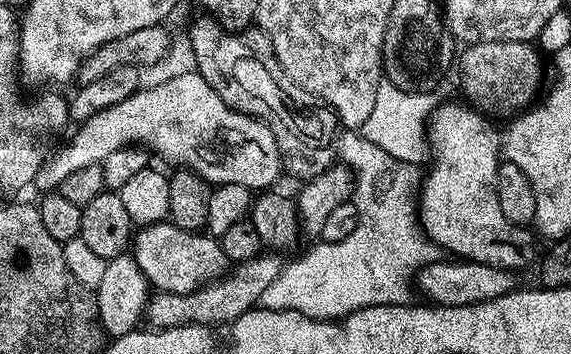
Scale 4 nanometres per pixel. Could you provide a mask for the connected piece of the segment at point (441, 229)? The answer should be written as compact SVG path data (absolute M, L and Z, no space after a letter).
M441 103L432 112L427 126L428 148L437 152L437 158L433 170L426 172L421 182L419 224L434 245L444 252L446 249L446 254L454 258L522 271L538 260L539 249L537 253L536 243L529 241L535 233L503 215L497 194L502 130L489 121L481 121L482 110L469 105Z

